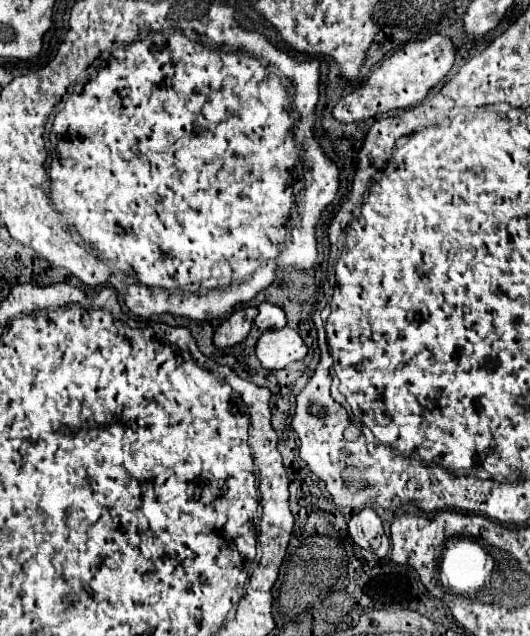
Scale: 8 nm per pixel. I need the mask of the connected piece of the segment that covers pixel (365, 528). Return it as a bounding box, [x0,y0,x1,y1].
[348,509,388,555]

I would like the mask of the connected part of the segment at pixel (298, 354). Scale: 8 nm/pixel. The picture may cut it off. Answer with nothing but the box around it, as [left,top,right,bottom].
[256,327,308,369]

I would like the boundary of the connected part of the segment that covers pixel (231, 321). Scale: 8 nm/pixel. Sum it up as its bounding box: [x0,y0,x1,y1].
[214,307,258,349]

